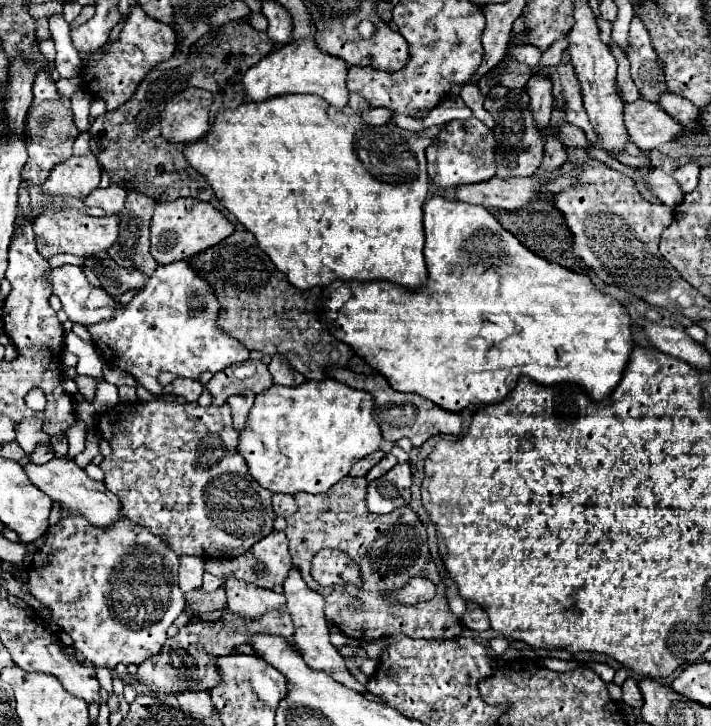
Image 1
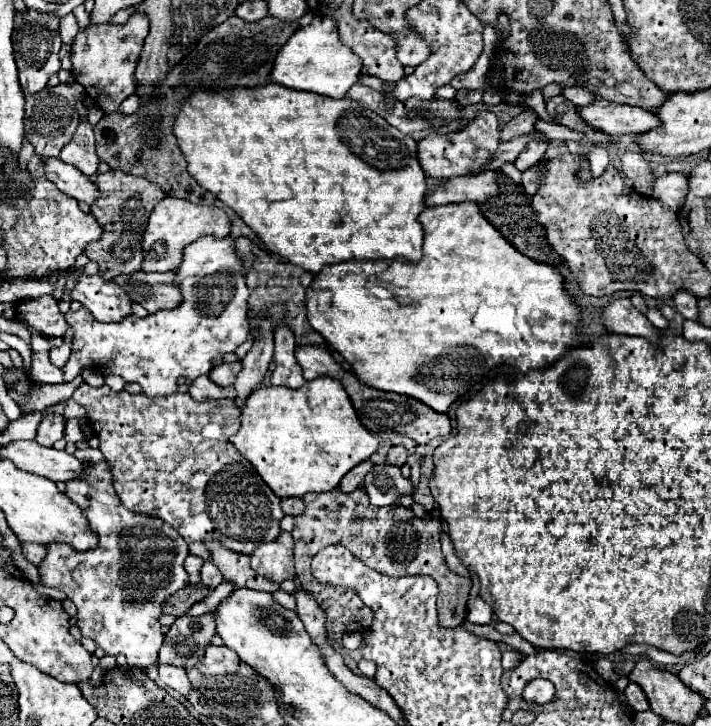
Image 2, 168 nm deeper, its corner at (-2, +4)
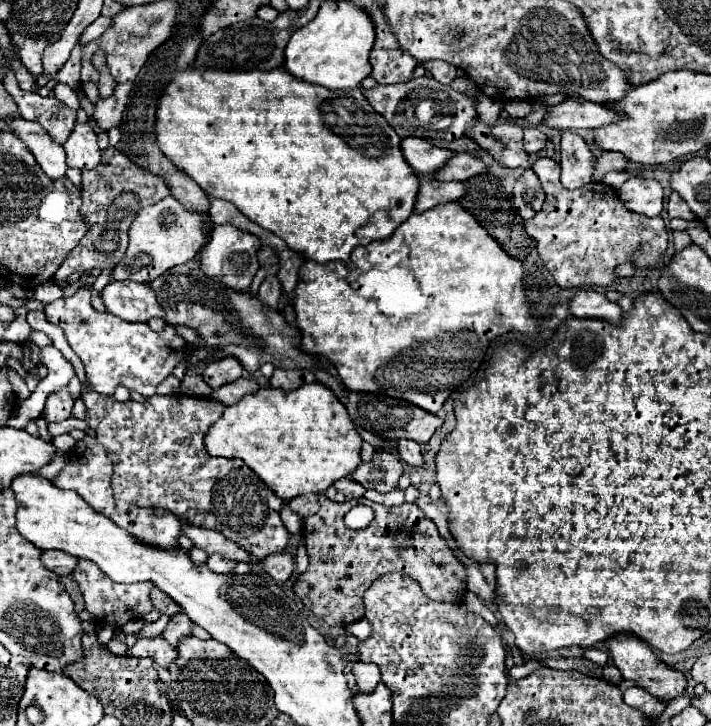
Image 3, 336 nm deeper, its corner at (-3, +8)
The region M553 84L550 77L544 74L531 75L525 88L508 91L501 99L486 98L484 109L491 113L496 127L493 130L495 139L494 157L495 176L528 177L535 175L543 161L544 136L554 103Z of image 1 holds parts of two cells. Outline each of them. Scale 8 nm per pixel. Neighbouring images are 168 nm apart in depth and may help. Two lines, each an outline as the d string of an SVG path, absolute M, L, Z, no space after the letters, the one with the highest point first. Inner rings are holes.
M544 74L531 75L525 88L530 96L530 108L534 113L537 127L546 129L554 103L553 84L550 77Z
M527 89L510 90L501 99L486 98L483 105L484 109L488 110L496 121L496 127L493 130L495 176L506 178L535 175L542 165L545 140L543 129L537 127L536 120L534 120Z

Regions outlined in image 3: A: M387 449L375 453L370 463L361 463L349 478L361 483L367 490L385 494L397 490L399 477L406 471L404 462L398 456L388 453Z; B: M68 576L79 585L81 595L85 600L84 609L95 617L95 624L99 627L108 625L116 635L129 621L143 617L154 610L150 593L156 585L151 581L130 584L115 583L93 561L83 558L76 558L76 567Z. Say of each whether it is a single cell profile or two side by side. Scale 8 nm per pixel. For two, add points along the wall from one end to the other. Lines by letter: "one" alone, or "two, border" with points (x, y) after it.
A: one
B: one

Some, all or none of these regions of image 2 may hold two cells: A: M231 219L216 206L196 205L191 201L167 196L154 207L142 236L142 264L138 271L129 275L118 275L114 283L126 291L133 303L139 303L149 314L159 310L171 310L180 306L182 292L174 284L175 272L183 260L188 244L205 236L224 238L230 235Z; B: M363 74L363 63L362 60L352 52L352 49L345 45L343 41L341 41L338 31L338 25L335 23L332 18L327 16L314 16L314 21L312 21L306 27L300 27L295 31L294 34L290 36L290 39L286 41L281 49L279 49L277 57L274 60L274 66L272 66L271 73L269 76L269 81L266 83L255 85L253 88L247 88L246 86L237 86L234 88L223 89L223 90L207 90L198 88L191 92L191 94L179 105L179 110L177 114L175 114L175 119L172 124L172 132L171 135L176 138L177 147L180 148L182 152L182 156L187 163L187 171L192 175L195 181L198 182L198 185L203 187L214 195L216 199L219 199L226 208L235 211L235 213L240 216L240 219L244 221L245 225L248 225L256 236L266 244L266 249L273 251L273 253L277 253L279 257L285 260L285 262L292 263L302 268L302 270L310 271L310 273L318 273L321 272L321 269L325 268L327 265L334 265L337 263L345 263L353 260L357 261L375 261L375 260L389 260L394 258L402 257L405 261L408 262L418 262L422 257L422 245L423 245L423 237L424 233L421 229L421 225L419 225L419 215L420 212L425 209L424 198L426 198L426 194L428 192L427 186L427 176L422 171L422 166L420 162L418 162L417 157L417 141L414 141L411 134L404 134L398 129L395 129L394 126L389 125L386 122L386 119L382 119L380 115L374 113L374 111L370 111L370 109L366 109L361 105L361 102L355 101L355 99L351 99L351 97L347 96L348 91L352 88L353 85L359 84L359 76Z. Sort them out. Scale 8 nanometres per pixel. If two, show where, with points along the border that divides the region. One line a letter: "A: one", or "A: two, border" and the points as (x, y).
A: two, border (139, 270), (146, 272), (175, 271)
B: two, border (269, 80), (291, 88), (309, 90), (334, 98), (346, 96)

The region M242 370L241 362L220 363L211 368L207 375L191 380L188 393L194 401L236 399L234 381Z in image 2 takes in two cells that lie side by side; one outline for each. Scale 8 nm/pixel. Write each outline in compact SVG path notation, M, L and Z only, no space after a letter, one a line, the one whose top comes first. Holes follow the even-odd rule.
M241 362L235 363L220 363L211 368L211 371L207 373L207 377L214 383L221 385L221 388L226 388L232 385L240 371L242 370Z
M207 375L197 377L191 380L191 385L187 391L194 401L206 400L221 400L221 399L236 399L237 392L234 384L226 388L221 388L221 385L214 383Z

